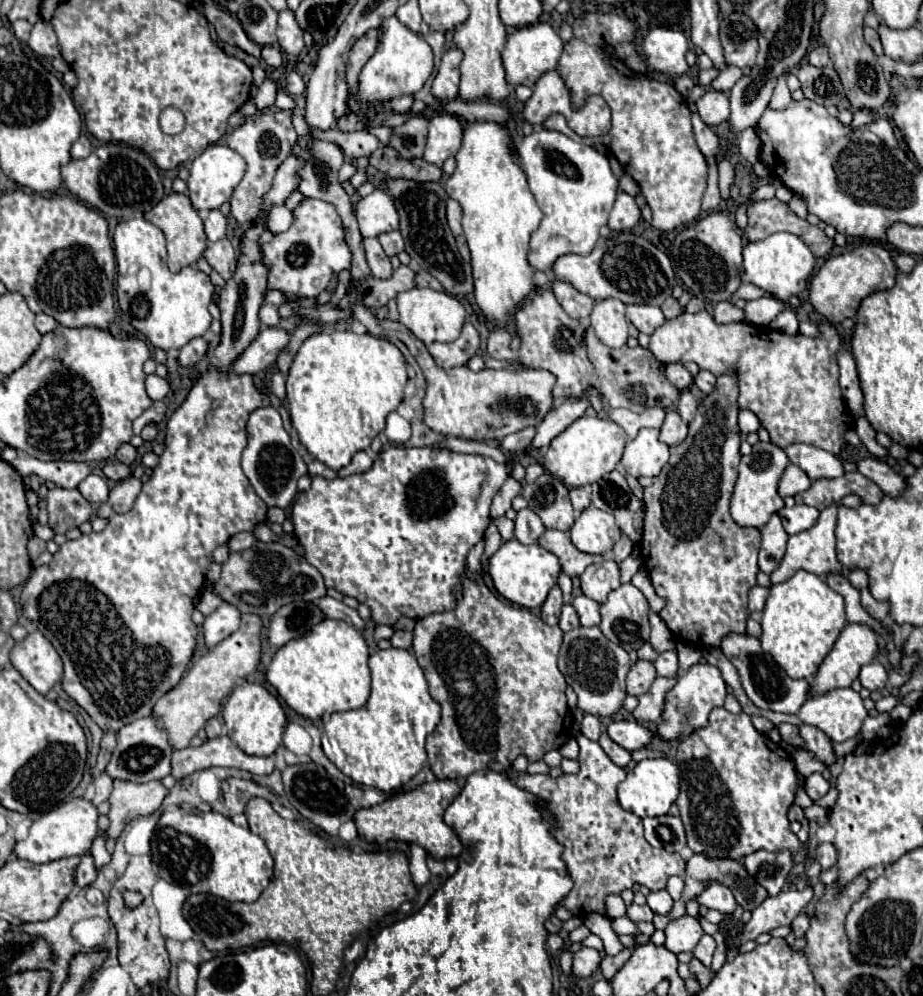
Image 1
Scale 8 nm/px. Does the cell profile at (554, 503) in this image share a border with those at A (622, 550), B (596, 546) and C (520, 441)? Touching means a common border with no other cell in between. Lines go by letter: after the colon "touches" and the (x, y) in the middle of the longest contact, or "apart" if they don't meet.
A: apart
B: touches (572, 524)
C: apart

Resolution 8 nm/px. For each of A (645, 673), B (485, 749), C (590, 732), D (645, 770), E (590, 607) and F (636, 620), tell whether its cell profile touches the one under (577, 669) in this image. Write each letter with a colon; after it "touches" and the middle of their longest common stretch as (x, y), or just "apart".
A: touches (625, 681)
B: touches (557, 661)
C: touches (592, 714)
D: apart
E: touches (589, 626)
F: touches (612, 641)

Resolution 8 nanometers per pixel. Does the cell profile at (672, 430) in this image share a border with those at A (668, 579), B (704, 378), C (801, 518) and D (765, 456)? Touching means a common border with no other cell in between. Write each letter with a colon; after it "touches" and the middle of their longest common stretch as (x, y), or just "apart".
A: touches (684, 439)
B: apart
C: apart
D: apart

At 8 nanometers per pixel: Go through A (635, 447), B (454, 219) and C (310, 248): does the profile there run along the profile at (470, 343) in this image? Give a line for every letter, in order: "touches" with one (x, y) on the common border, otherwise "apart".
A: apart
B: apart
C: apart

